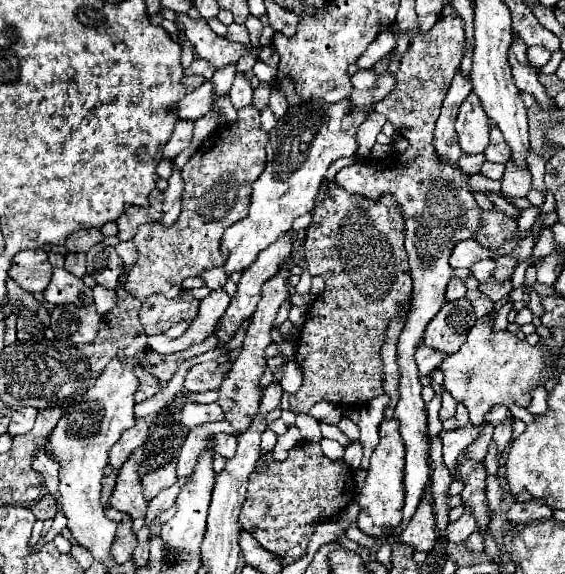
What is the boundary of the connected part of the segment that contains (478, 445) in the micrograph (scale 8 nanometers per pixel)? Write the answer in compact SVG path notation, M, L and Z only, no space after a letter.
M483 423L481 425L481 433L479 437L465 447L465 455L471 459L471 461L477 461L477 463L483 463L485 461L485 455L487 455L487 447L491 442L491 433L493 433L494 427L491 427L489 423Z

